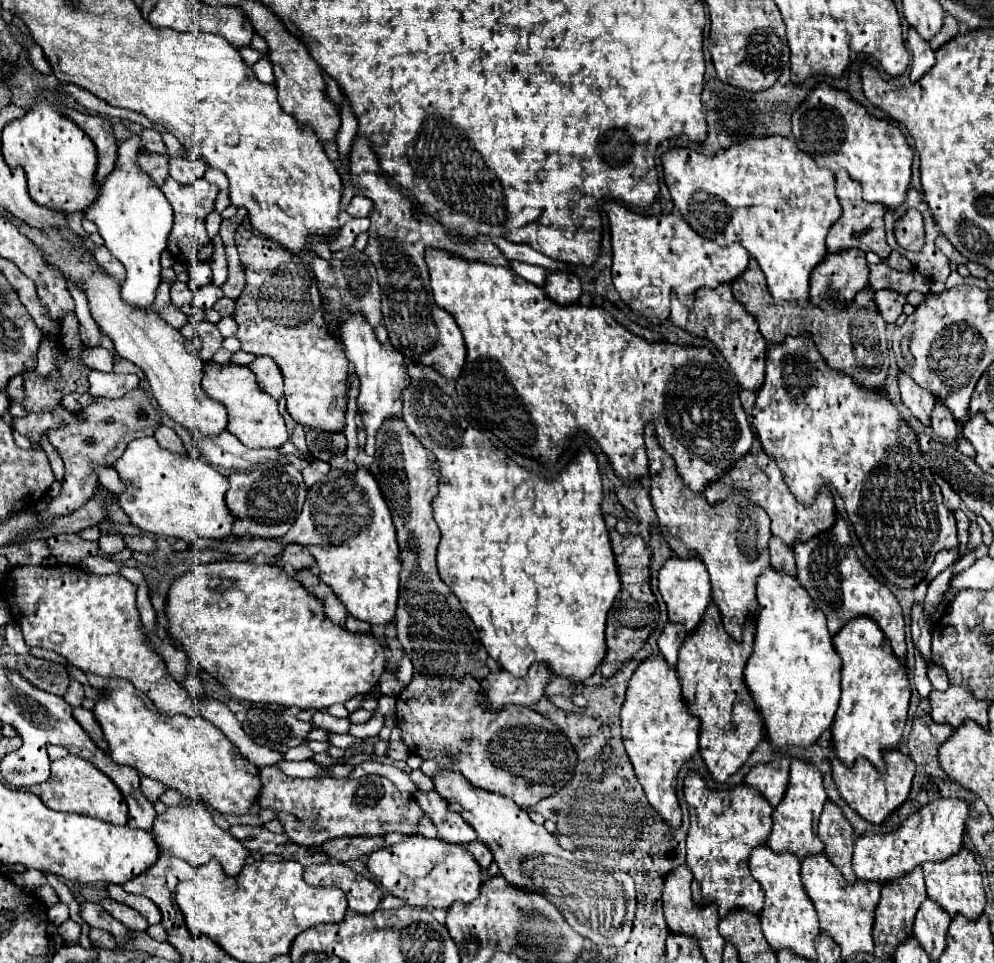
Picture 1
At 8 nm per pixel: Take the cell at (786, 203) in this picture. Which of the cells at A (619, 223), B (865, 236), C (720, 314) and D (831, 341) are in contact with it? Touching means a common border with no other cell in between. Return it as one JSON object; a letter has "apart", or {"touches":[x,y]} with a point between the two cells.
{"A":{"touches":[712,239]},"B":{"touches":[840,211]},"C":"apart","D":{"touches":[767,284]}}

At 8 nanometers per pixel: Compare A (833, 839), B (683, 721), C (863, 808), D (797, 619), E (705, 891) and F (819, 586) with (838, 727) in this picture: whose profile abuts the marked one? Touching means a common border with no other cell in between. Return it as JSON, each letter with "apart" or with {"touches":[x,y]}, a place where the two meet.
{"A":"apart","B":"apart","C":{"touches":[863,757]},"D":{"touches":[840,679]},"E":"apart","F":{"touches":[880,630]}}

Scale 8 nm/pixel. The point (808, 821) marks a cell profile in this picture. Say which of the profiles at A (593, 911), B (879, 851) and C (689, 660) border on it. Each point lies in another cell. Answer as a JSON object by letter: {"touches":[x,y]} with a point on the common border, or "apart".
{"A":"apart","B":"apart","C":"apart"}

